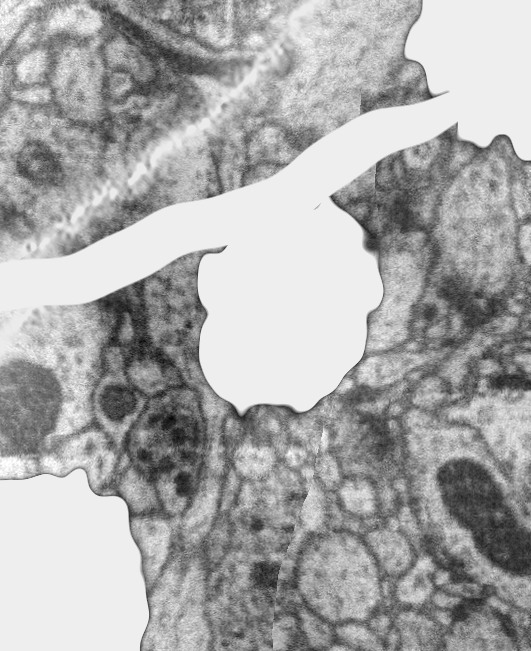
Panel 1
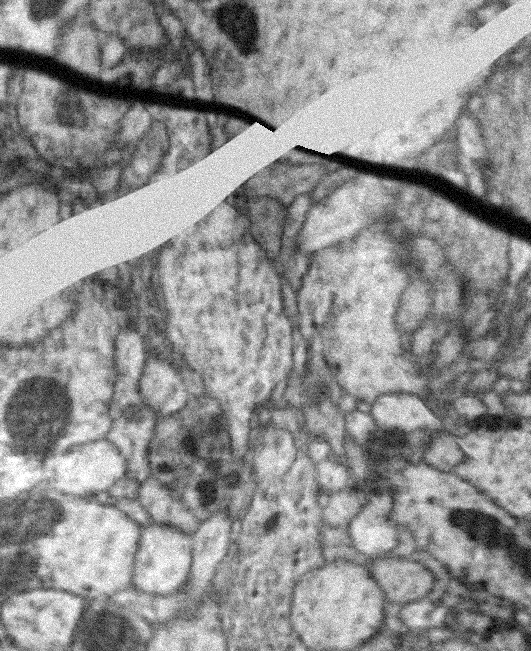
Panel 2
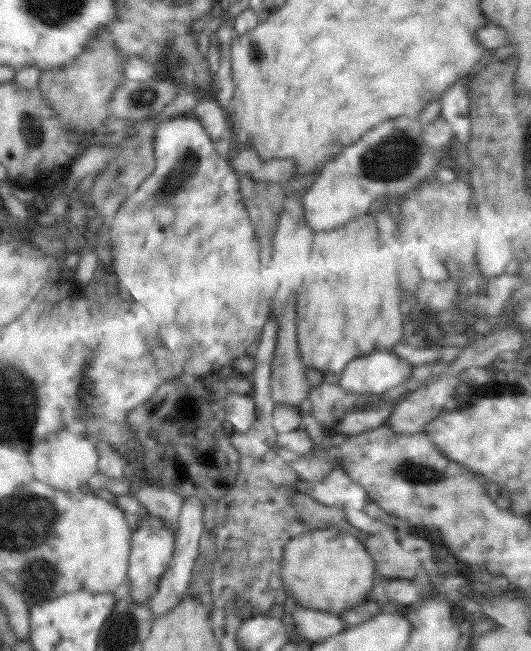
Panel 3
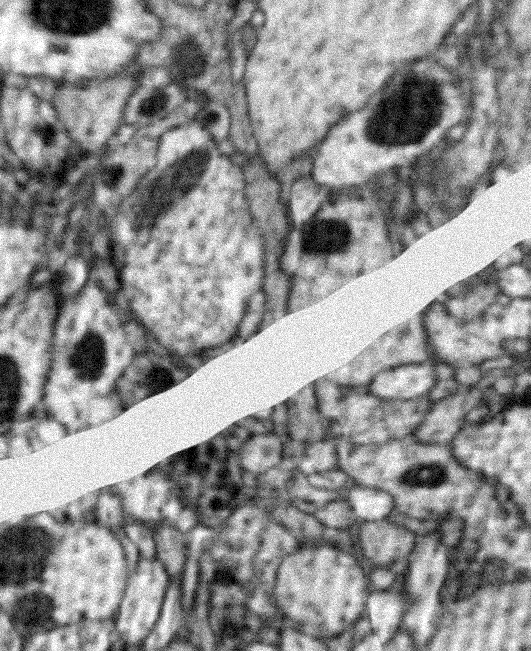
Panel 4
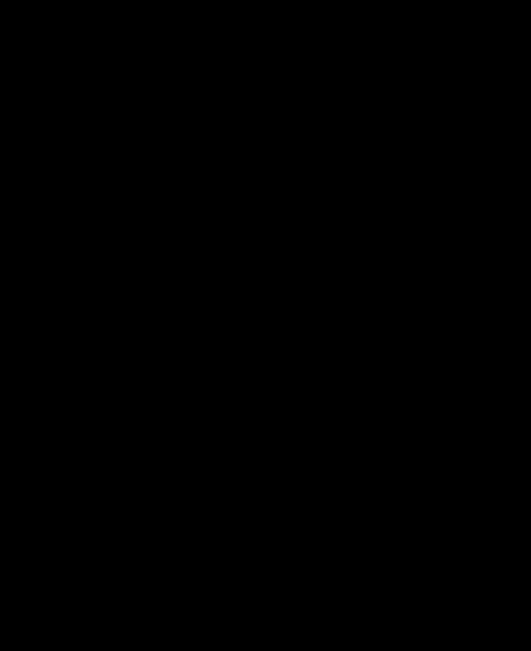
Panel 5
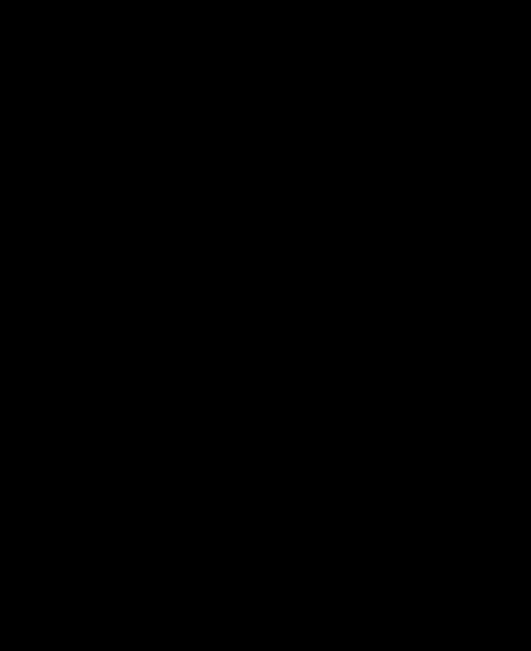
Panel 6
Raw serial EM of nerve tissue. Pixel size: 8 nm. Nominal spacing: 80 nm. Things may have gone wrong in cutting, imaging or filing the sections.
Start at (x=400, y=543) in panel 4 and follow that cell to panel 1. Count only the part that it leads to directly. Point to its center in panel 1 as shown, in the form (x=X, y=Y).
(x=394, y=553)

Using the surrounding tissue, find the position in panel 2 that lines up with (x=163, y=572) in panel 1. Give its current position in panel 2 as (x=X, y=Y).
(x=185, y=572)

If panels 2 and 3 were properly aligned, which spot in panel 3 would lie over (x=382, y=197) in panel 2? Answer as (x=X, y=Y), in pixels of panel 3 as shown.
(x=360, y=192)

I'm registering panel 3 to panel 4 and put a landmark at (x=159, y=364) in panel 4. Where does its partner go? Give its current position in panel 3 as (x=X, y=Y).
(x=190, y=391)

